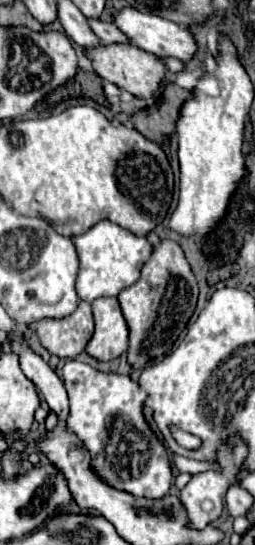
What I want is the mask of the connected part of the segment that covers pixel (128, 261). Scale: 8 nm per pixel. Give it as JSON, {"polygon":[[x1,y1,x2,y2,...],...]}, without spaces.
{"polygon":[[101,220,93,224,87,232,73,238,77,256,79,256,79,272,75,290,81,300,93,302,101,296,117,296,125,286,131,286,139,280,139,270,151,256,153,246,145,236,135,236,121,226]]}

